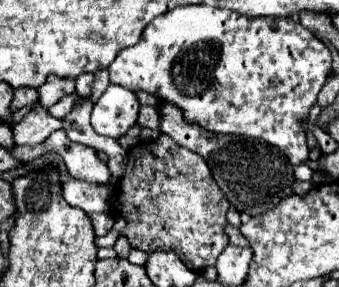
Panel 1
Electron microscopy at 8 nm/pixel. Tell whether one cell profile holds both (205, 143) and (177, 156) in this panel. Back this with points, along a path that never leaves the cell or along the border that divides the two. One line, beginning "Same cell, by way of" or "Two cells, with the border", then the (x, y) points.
Two cells, with the border (161, 133), (170, 136), (178, 146), (188, 148), (188, 150), (196, 152), (196, 154), (204, 158), (212, 171), (216, 184), (228, 197), (231, 206)

